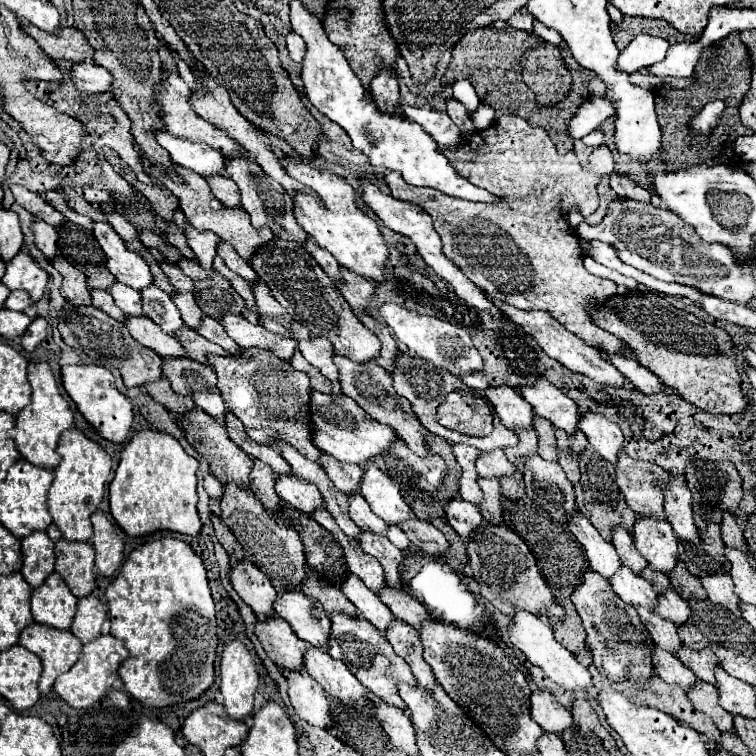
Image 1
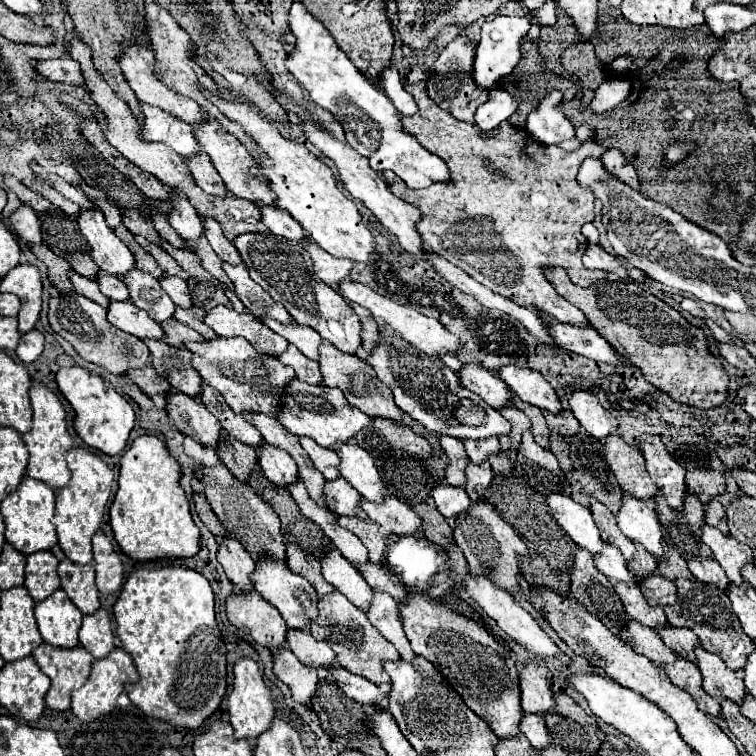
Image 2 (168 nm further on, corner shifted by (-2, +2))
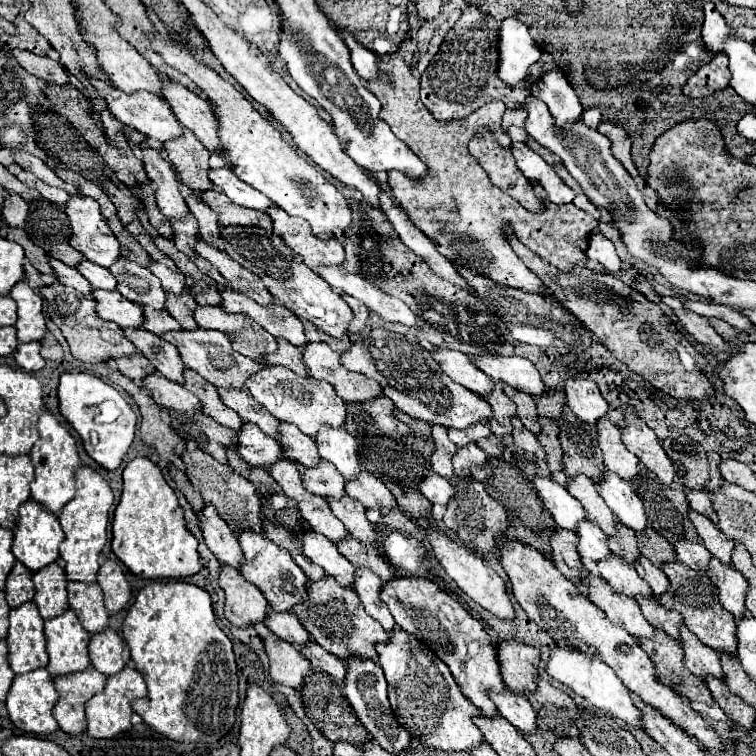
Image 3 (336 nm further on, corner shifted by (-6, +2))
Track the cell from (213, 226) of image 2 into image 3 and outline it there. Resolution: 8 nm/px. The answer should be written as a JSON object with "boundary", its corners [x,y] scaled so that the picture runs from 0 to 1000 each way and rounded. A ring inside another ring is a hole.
{"boundary":[[[251,257],[243,262],[246,265],[246,272],[249,278],[259,286],[262,291],[262,307],[265,307],[265,315],[278,320],[280,325],[288,325],[291,320],[291,302],[288,302],[288,283],[283,283],[270,267],[265,259],[259,257]]]}

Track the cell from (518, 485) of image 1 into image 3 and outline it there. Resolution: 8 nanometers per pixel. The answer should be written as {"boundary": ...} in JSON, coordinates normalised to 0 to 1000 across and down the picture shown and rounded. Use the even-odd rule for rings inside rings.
{"boundary":[[[646,577],[646,579],[638,579],[630,585],[646,603],[664,603],[664,595],[667,595],[667,587],[659,577]]]}

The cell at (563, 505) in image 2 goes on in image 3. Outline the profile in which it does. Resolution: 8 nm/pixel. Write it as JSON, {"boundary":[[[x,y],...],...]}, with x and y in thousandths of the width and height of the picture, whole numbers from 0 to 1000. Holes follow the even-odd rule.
{"boundary":[[[709,630],[704,635],[706,648],[720,664],[720,672],[730,680],[733,690],[749,701],[759,704],[759,696],[775,683],[770,675],[770,667],[751,653],[751,648],[741,640],[735,640],[730,632]]]}

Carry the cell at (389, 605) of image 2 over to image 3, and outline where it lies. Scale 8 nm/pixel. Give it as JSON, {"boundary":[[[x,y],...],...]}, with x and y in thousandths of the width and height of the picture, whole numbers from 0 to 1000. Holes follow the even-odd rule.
{"boundary":[[[474,749],[471,751],[471,759],[468,759],[468,780],[474,783],[474,788],[476,788],[484,810],[492,817],[497,817],[511,836],[516,836],[524,823],[521,823],[513,802],[503,794],[503,775],[505,775],[505,767],[492,754],[487,754],[481,749]]]}

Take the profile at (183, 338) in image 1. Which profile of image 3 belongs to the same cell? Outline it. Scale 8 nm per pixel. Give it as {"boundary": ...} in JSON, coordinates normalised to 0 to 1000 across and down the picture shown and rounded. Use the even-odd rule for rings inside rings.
{"boundary":[[[188,405],[190,407],[190,426],[188,434],[201,439],[201,442],[214,442],[222,437],[238,437],[235,426],[230,421],[225,421],[225,415],[220,410],[204,410],[198,405]]]}

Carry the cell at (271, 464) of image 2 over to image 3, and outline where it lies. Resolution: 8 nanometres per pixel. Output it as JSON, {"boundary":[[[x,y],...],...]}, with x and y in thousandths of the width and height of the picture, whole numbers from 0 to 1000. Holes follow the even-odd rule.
{"boundary":[[[323,558],[312,571],[312,598],[328,614],[347,619],[357,619],[360,611],[373,608],[373,595],[368,585],[331,558]]]}

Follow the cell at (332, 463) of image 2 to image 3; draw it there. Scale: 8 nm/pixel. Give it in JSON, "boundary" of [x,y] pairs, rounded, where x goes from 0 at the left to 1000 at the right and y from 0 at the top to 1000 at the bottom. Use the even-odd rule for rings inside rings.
{"boundary":[[[370,558],[368,566],[368,587],[381,608],[389,608],[397,616],[418,616],[423,601],[415,590],[415,582],[389,566],[384,558]]]}

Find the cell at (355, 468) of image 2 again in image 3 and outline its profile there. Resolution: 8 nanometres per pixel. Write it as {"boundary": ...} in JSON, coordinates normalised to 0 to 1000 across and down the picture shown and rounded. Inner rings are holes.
{"boundary":[[[429,561],[415,577],[415,585],[421,590],[421,601],[439,611],[458,635],[468,632],[479,622],[474,608],[474,585],[458,571],[458,566],[439,566]]]}

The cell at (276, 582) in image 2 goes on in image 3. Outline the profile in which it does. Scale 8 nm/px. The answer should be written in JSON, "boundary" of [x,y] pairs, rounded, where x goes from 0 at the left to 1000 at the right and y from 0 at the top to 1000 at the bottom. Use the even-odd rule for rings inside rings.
{"boundary":[[[320,701],[315,704],[315,717],[320,722],[320,730],[323,730],[323,743],[317,749],[317,759],[333,770],[354,794],[354,799],[360,802],[360,807],[368,807],[368,810],[384,810],[389,799],[405,794],[405,759],[389,746],[389,741],[384,738],[384,733],[365,722],[360,714],[344,709],[344,706],[336,706],[333,701]]]}

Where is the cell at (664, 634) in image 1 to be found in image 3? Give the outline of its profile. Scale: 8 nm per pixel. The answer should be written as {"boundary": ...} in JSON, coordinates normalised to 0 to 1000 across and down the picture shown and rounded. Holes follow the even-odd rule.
{"boundary":[[[807,733],[802,741],[794,741],[788,749],[791,749],[794,762],[802,765],[802,770],[812,775],[812,780],[828,786],[831,791],[836,788],[862,791],[860,775],[841,759],[839,749],[828,746],[817,733]]]}

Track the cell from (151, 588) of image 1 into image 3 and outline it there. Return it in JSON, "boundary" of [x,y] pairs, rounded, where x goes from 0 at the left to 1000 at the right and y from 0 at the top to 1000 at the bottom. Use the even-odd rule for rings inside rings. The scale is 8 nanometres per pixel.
{"boundary":[[[201,767],[185,780],[164,825],[161,841],[172,857],[172,870],[188,892],[196,921],[177,929],[175,939],[209,971],[233,981],[267,981],[286,987],[312,955],[315,894],[307,849],[286,825],[278,786],[241,767]]]}

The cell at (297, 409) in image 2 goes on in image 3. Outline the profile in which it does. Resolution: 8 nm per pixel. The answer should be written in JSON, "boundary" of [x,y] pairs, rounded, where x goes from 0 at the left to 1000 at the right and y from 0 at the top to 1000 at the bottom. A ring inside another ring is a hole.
{"boundary":[[[352,481],[347,489],[333,495],[323,505],[323,511],[331,519],[331,524],[339,532],[344,532],[362,553],[378,556],[378,558],[394,563],[394,569],[402,571],[405,577],[415,577],[421,571],[423,561],[437,561],[437,563],[447,566],[458,556],[458,534],[452,526],[447,526],[442,521],[442,513],[434,505],[415,503],[410,497],[407,500],[394,497],[381,487]]]}

